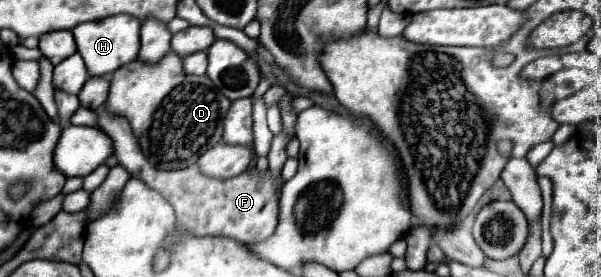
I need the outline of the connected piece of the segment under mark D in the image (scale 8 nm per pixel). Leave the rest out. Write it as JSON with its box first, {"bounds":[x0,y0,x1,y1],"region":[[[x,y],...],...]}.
{"bounds":[105,54,231,170],"region":[[[167,54],[159,66],[143,66],[135,60],[131,66],[123,66],[119,74],[111,74],[111,88],[105,102],[105,110],[129,120],[135,138],[147,160],[157,170],[183,170],[193,166],[201,154],[211,146],[219,144],[223,134],[223,116],[227,114],[231,100],[227,100],[221,90],[207,76],[189,76],[181,68],[181,58],[177,54]]]}

